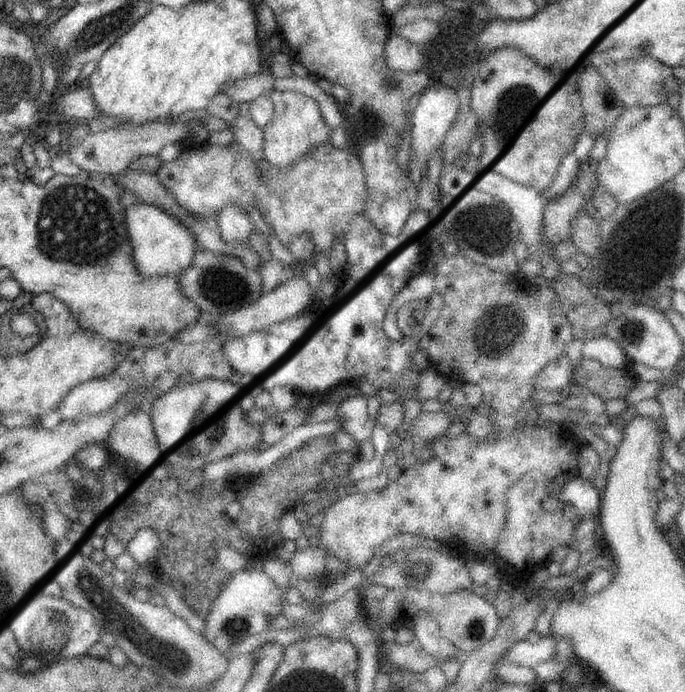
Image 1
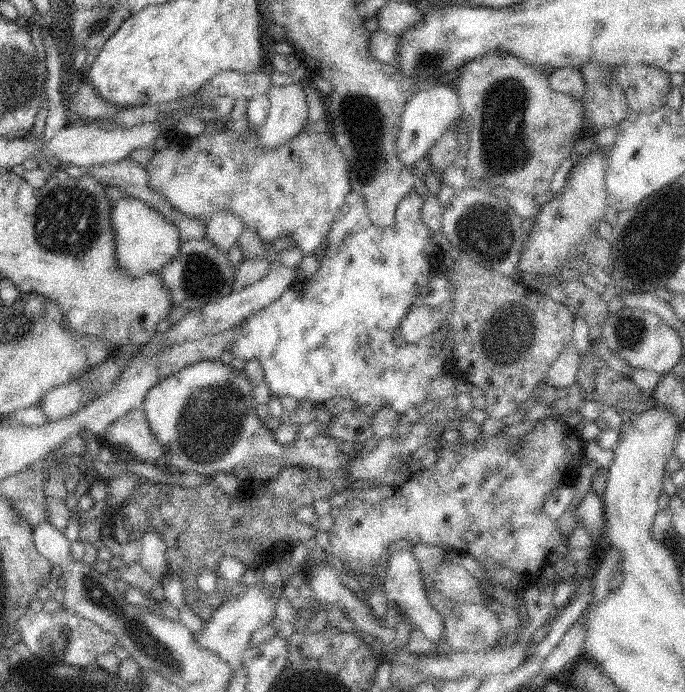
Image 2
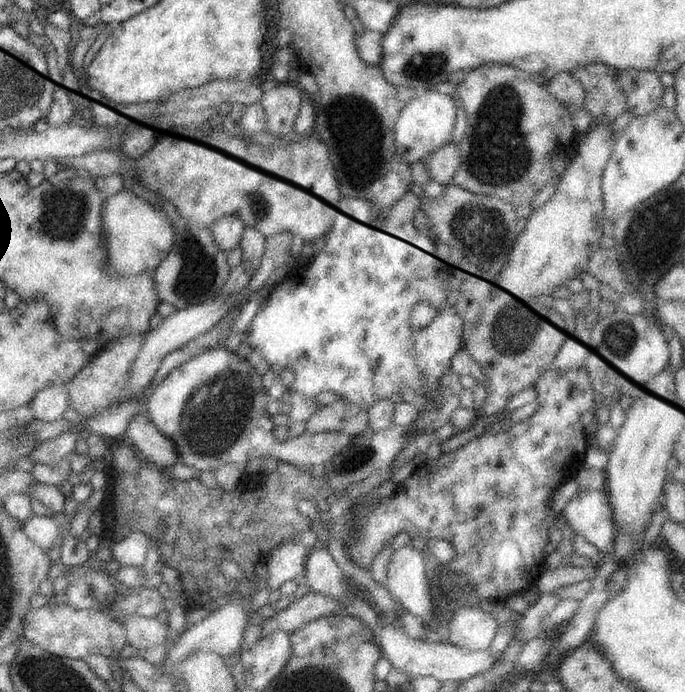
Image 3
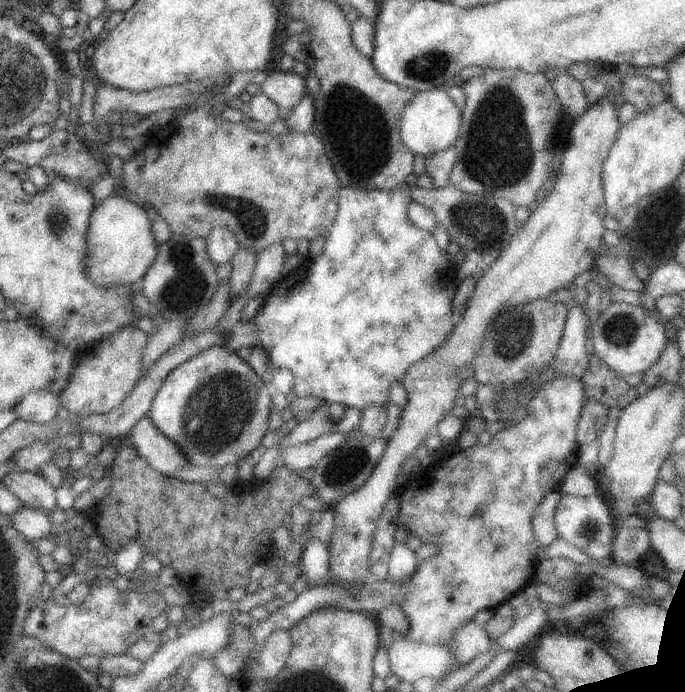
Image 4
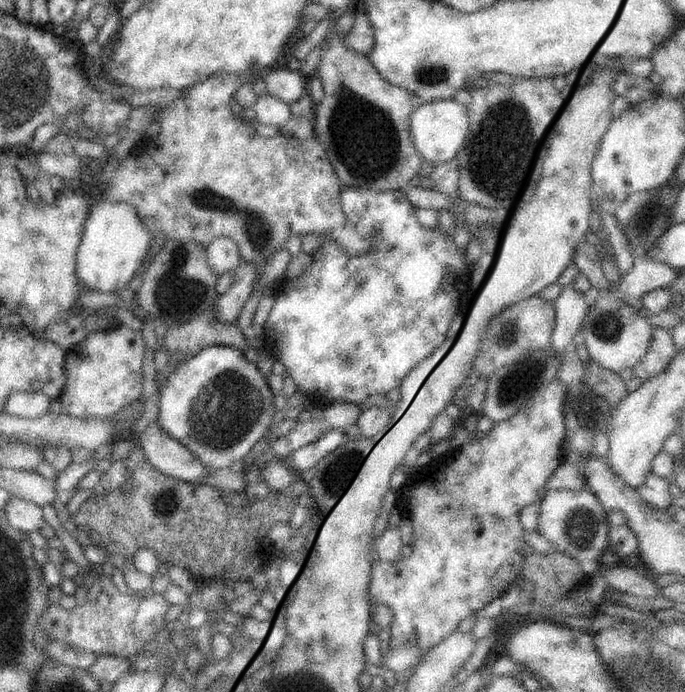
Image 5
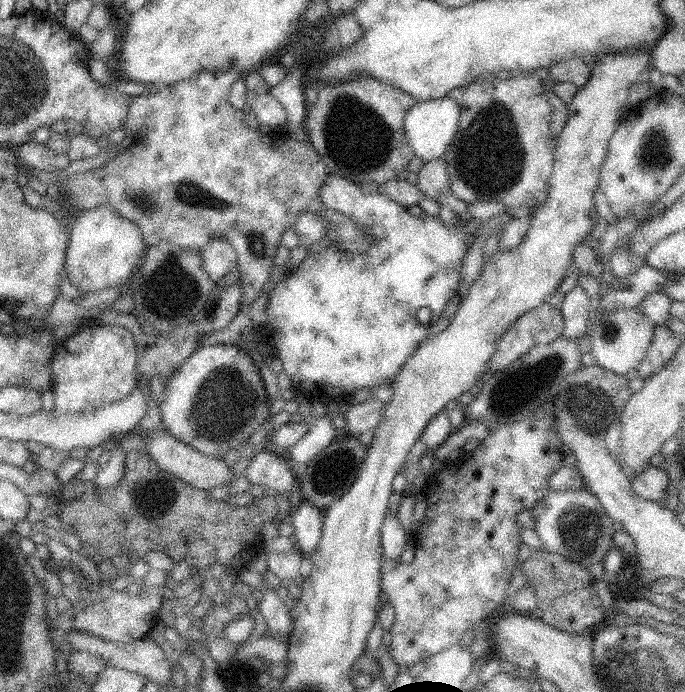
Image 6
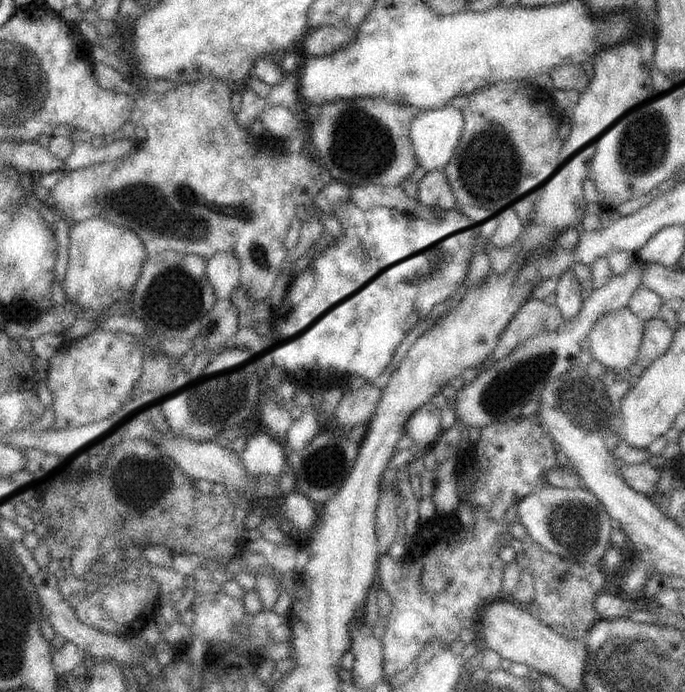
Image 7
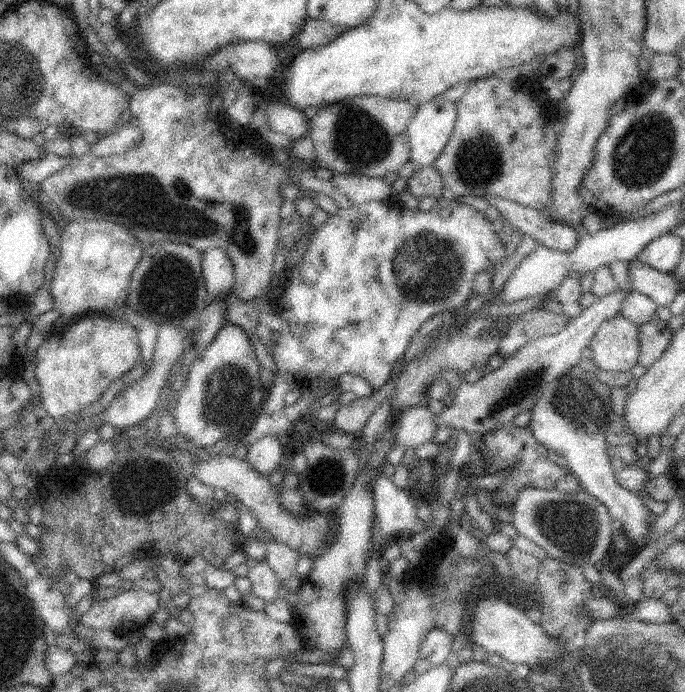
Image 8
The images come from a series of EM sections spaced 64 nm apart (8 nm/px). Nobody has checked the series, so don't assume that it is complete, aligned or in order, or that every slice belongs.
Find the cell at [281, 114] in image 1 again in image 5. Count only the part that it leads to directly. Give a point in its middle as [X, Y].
[287, 86]

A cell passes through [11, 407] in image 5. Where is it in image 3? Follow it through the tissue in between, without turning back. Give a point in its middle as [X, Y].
[51, 404]

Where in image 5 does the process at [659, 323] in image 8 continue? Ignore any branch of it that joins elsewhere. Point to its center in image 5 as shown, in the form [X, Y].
[657, 359]

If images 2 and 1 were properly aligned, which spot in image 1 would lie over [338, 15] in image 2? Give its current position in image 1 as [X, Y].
[341, 18]

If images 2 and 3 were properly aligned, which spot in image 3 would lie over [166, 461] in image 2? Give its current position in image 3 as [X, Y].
[167, 458]

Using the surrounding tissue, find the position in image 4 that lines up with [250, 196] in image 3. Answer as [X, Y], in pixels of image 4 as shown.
[244, 206]

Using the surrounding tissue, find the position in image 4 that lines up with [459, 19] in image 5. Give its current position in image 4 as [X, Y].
[452, 15]

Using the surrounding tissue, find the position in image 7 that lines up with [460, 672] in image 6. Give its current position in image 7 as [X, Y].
[458, 669]

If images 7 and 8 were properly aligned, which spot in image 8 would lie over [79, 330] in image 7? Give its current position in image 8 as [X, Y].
[74, 322]

